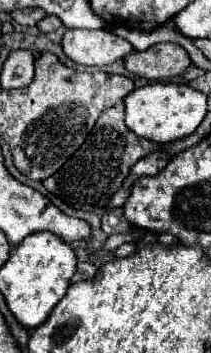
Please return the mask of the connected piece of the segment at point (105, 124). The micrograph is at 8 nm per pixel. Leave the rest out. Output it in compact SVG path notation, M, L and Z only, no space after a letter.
M123 101L103 111L103 115L97 119L95 127L87 135L83 147L67 159L67 163L49 179L43 181L43 187L53 193L55 197L63 199L69 207L81 209L81 211L97 211L103 209L113 193L123 185L125 177L129 175L131 167L145 155L155 151L167 151L165 147L159 147L147 139L139 139L133 131L127 131L127 125L123 123Z

